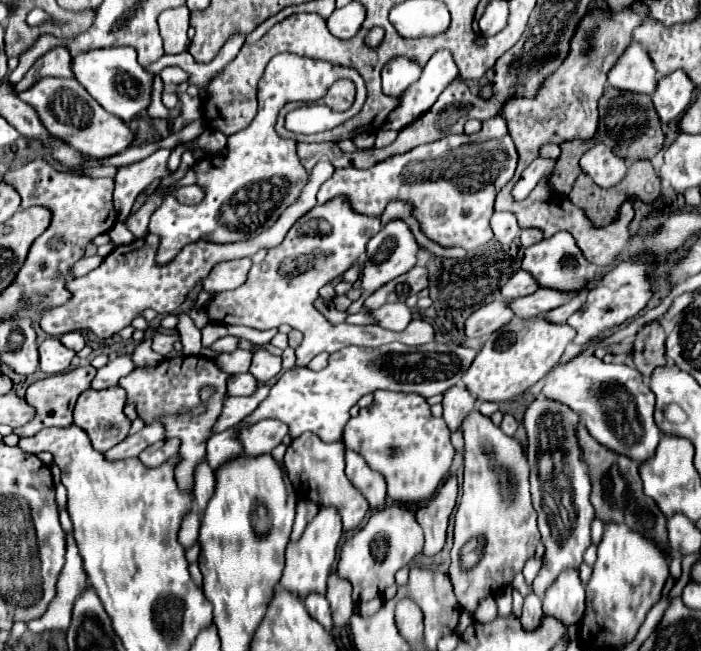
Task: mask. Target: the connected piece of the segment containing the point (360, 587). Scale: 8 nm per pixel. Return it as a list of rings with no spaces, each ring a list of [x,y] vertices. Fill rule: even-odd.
[[[388,504],[376,510],[356,536],[346,540],[340,550],[336,572],[340,578],[352,584],[352,598],[356,604],[368,602],[376,596],[382,596],[384,590],[394,584],[394,574],[408,566],[410,560],[422,552],[422,542],[424,534],[414,518],[414,512],[402,504]]]

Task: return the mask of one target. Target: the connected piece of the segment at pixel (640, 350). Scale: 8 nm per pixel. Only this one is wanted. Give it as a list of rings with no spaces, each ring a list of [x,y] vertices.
[[[650,322],[646,324],[634,338],[634,348],[632,348],[632,362],[636,366],[636,370],[650,378],[652,370],[656,366],[664,366],[666,364],[666,356],[664,356],[664,340],[666,334],[660,326],[660,322]]]

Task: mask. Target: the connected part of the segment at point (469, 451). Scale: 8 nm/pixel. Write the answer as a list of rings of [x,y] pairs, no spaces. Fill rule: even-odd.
[[[478,408],[472,410],[464,422],[464,484],[462,484],[462,498],[456,510],[456,526],[454,526],[454,546],[452,546],[452,562],[450,562],[450,582],[454,586],[454,594],[462,608],[474,616],[478,604],[498,592],[502,586],[508,586],[514,574],[522,572],[522,566],[528,558],[534,556],[536,544],[540,542],[538,526],[536,526],[536,510],[532,508],[532,494],[530,494],[530,464],[522,444],[500,432],[500,428],[490,426],[490,418],[480,414]],[[506,486],[512,486],[506,492]]]

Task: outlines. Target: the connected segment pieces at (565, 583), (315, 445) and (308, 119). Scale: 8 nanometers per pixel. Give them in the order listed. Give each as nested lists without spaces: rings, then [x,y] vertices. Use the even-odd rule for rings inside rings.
[[[562,570],[554,586],[544,596],[544,614],[562,618],[562,622],[576,624],[586,610],[586,592],[578,578],[578,570]]]
[[[306,432],[292,440],[284,454],[284,466],[288,478],[300,498],[312,500],[318,506],[334,506],[342,518],[344,530],[354,530],[368,512],[366,498],[352,486],[344,474],[344,444],[342,442],[322,442],[312,432]]]
[[[278,54],[268,62],[264,76],[258,82],[256,118],[248,128],[236,132],[234,136],[228,136],[228,156],[226,158],[218,154],[204,156],[190,168],[190,172],[180,182],[168,188],[174,190],[176,186],[186,186],[186,184],[202,186],[204,190],[202,202],[194,206],[182,206],[174,196],[166,194],[162,206],[152,214],[148,230],[160,237],[155,259],[157,264],[164,265],[172,261],[186,244],[198,242],[200,238],[214,244],[242,242],[256,238],[264,228],[272,226],[272,222],[278,220],[282,210],[286,210],[286,206],[290,206],[290,202],[298,198],[298,190],[302,190],[308,178],[308,172],[298,162],[296,142],[280,138],[274,130],[278,112],[286,102],[320,100],[338,78],[350,78],[354,82],[356,96],[353,105],[346,112],[334,112],[322,104],[298,108],[296,112],[290,112],[286,116],[286,128],[294,134],[324,132],[350,120],[361,110],[366,101],[365,82],[354,68],[302,58],[296,54]],[[232,198],[234,198],[234,208],[232,208]]]

